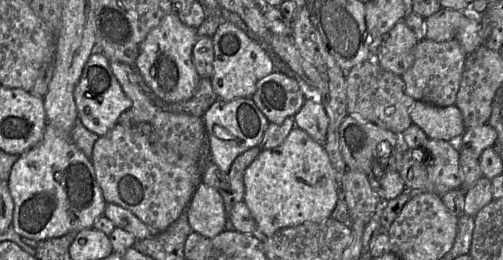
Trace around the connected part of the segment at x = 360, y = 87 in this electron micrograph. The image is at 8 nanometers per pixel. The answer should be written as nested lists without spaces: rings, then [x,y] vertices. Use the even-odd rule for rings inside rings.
[[[369,59],[346,73],[346,109],[349,115],[401,134],[412,124],[410,109],[414,102],[415,99],[407,94],[402,77],[382,69],[374,59]]]

